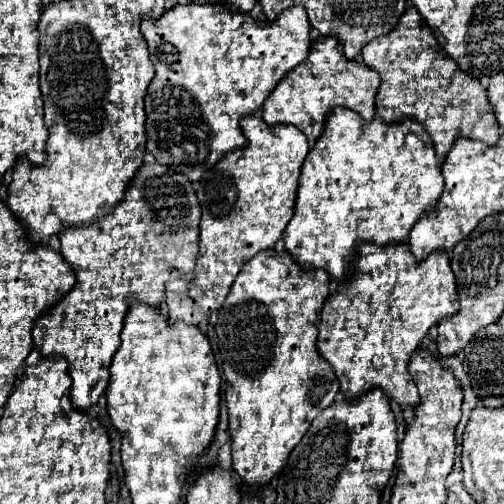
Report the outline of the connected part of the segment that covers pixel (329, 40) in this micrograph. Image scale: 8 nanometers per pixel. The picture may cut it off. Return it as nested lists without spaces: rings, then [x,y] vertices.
[[[321,35],[309,51],[309,59],[301,63],[301,67],[295,67],[285,79],[281,79],[281,85],[265,99],[263,103],[263,121],[267,125],[277,125],[277,123],[289,123],[301,129],[309,143],[313,145],[317,137],[323,131],[327,113],[337,107],[351,107],[363,119],[373,119],[375,117],[375,93],[379,89],[379,73],[369,69],[363,61],[357,59],[347,59],[341,51],[341,43],[333,37]]]

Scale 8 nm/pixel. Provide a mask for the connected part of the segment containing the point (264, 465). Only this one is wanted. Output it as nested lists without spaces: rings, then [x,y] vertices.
[[[267,249],[247,261],[229,297],[213,319],[213,333],[209,333],[213,353],[227,379],[225,401],[229,409],[231,453],[233,469],[245,485],[263,485],[285,465],[289,451],[301,441],[309,423],[329,407],[337,393],[339,383],[333,367],[317,351],[317,323],[321,307],[329,295],[329,275],[323,269],[301,269],[287,251]]]

